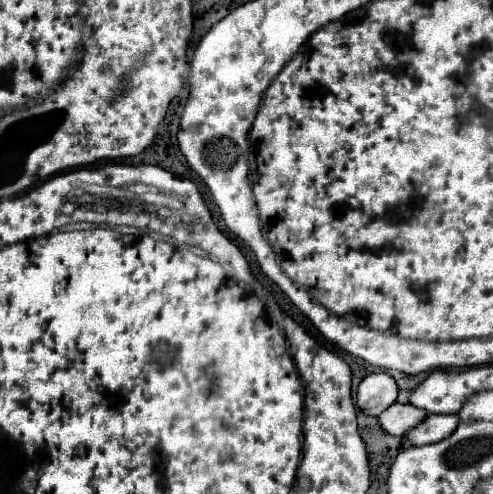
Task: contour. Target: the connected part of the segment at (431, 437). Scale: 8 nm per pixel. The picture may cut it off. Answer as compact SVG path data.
M428 415L418 427L406 433L406 439L412 445L430 445L446 439L460 423L458 415Z

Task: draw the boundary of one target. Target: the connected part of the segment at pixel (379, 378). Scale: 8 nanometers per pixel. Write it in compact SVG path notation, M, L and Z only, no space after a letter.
M380 371L370 373L362 379L362 383L358 385L356 403L366 415L378 417L382 411L396 403L396 397L398 397L396 381L388 373Z

